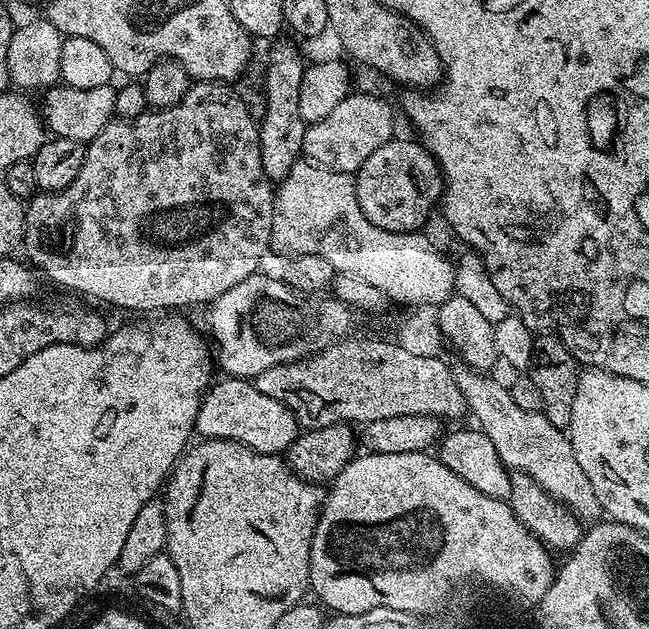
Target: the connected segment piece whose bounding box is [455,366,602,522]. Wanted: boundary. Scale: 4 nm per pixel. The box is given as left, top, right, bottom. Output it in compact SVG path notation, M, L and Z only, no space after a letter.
M460 366L455 369L458 390L462 396L467 411L477 420L479 431L494 442L494 450L498 450L498 458L504 467L512 472L525 472L542 486L548 498L556 499L569 513L573 512L580 520L596 522L601 519L602 509L594 494L594 486L578 466L578 458L574 454L574 446L563 428L554 426L543 411L531 412L522 410L512 397L511 387L507 383L499 384L492 374L477 372L476 369Z

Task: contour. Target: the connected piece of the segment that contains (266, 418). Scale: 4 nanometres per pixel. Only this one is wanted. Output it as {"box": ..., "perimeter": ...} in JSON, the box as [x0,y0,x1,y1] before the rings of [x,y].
{"box":[194,378,298,456],"perimeter":[[[220,378],[209,387],[200,400],[194,432],[197,437],[206,440],[233,440],[250,446],[255,452],[275,456],[287,453],[298,435],[298,425],[289,408],[282,406],[282,402],[274,402],[274,398],[266,398],[266,394],[262,394],[262,390],[258,390],[251,379]]]}

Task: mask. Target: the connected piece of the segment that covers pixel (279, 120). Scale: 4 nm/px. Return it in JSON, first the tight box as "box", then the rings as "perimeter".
{"box":[258,43,306,182],"perimeter":[[[273,43],[268,52],[268,69],[264,72],[264,117],[258,120],[260,129],[260,153],[262,170],[269,180],[279,182],[290,174],[304,151],[304,129],[302,114],[298,111],[298,98],[302,94],[302,78],[306,60],[292,44]]]}

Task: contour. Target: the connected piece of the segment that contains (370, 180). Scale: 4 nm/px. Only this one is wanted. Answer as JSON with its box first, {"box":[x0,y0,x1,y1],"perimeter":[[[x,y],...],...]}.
{"box":[354,140,444,232],"perimeter":[[[388,140],[362,166],[354,173],[356,177],[356,193],[358,206],[362,206],[362,214],[374,222],[374,226],[382,226],[382,230],[391,232],[414,232],[425,227],[424,223],[432,216],[432,211],[437,211],[444,194],[444,174],[440,171],[440,164],[432,153],[423,144],[412,140]]]}

